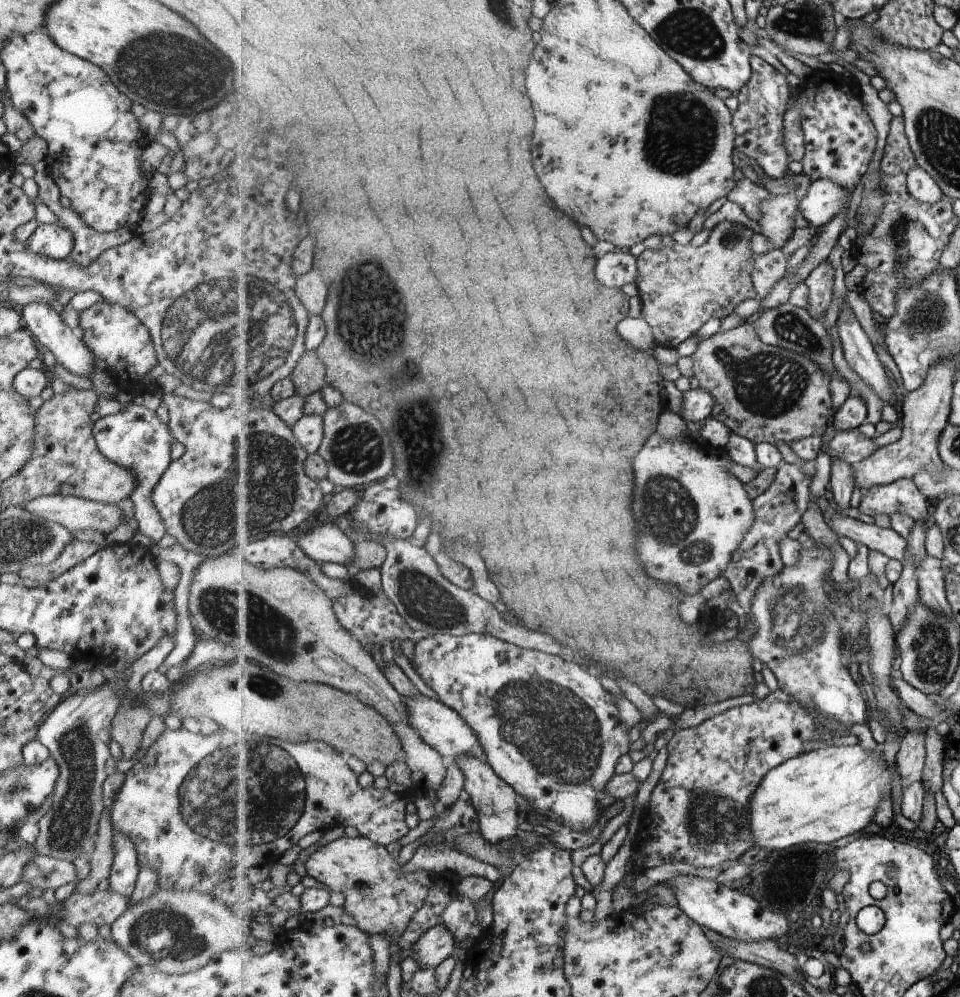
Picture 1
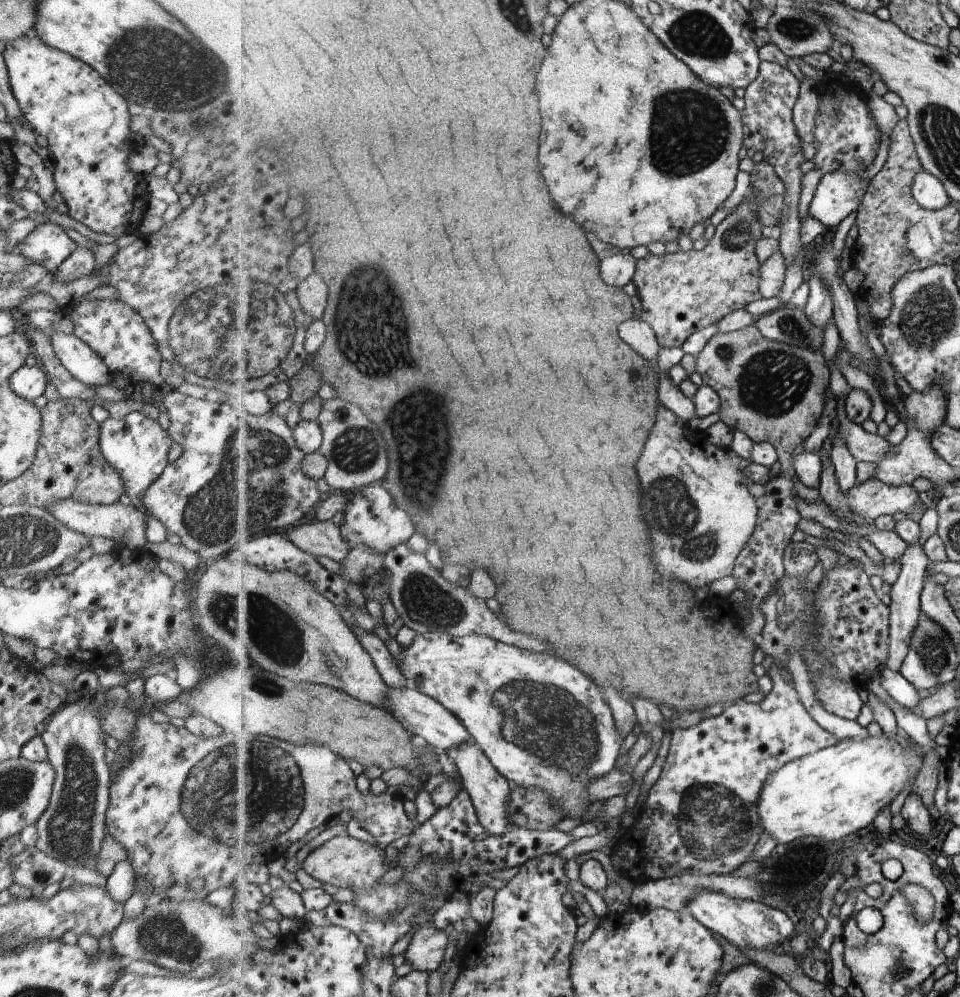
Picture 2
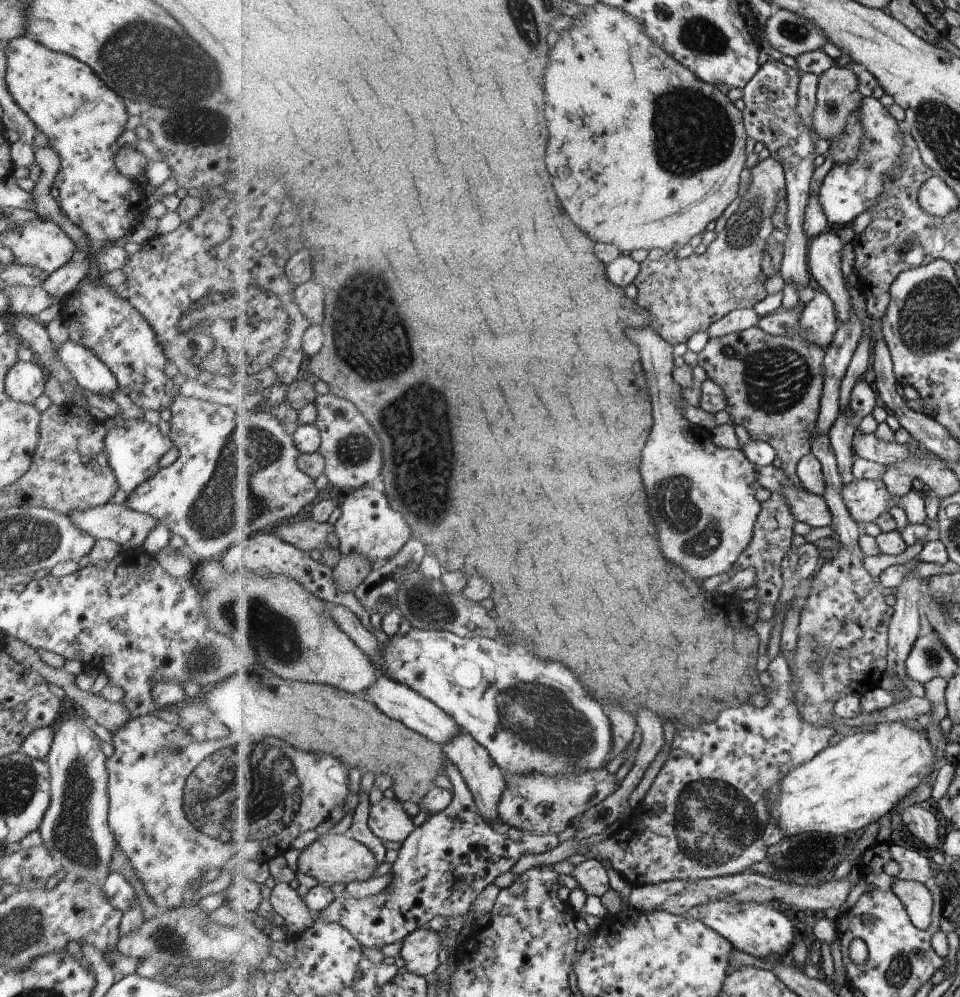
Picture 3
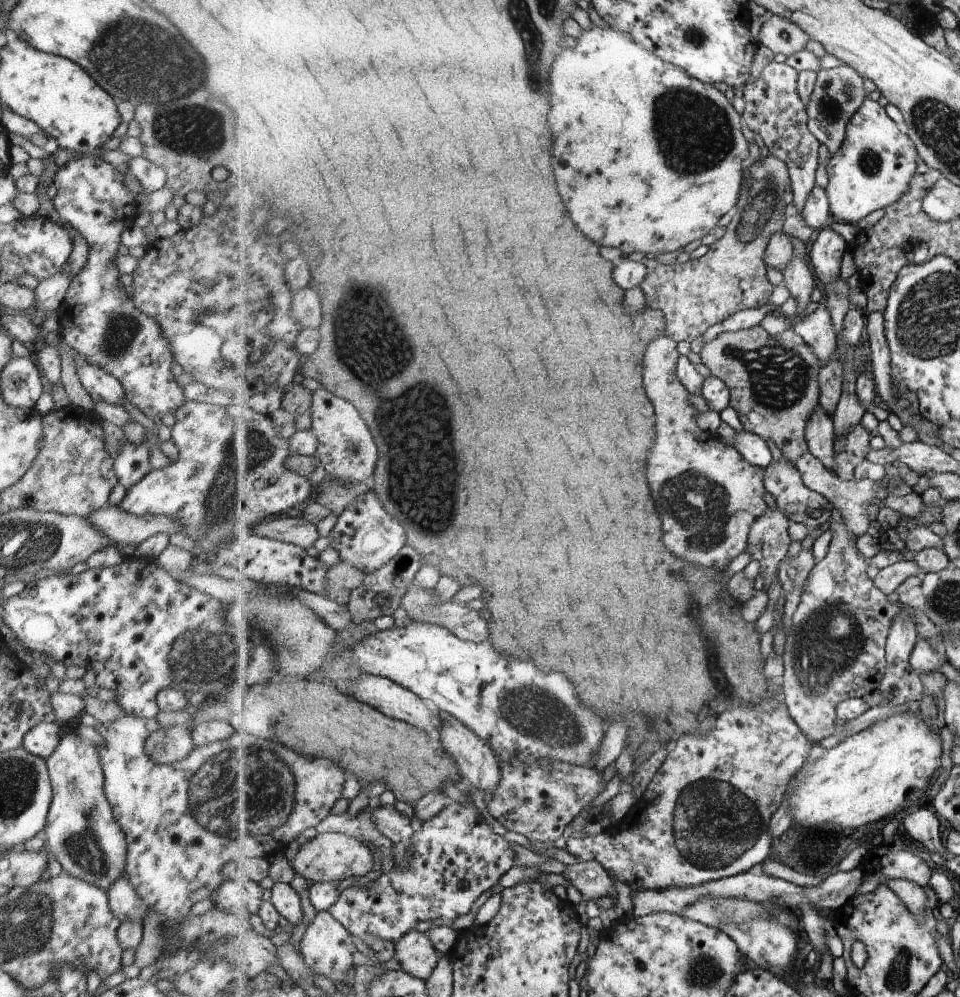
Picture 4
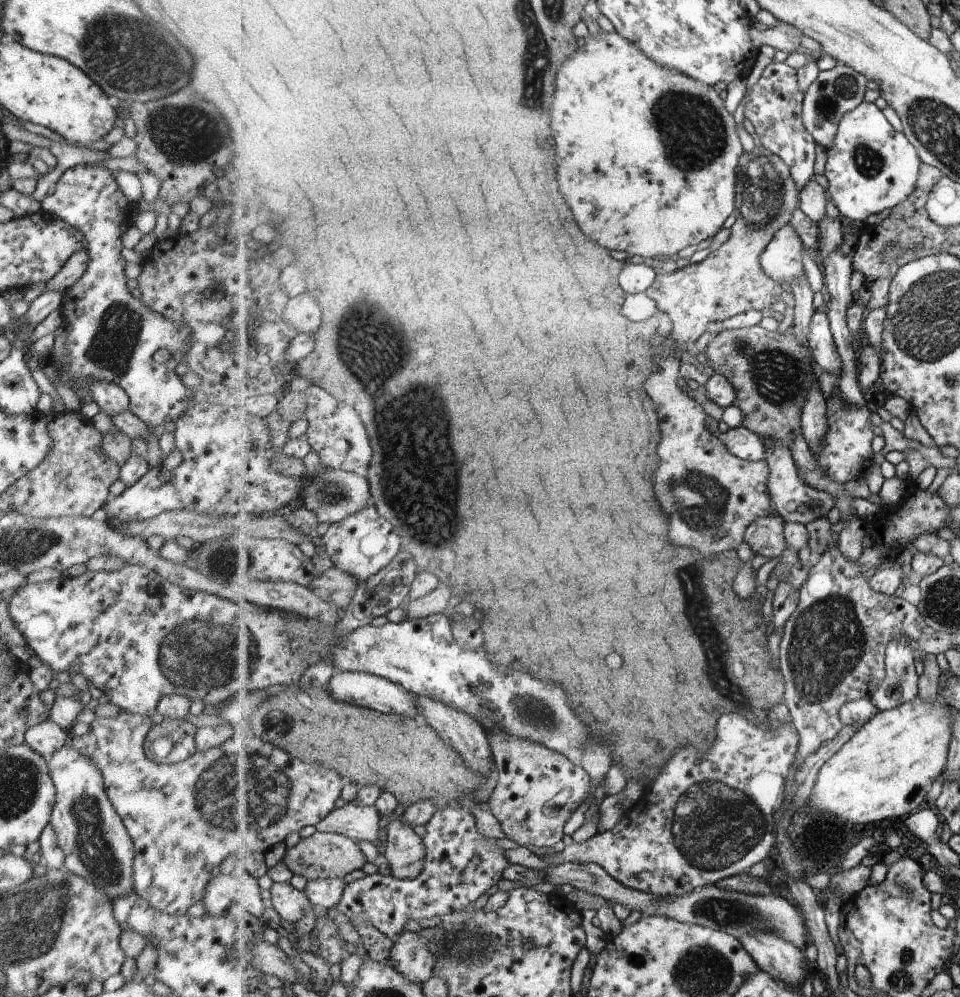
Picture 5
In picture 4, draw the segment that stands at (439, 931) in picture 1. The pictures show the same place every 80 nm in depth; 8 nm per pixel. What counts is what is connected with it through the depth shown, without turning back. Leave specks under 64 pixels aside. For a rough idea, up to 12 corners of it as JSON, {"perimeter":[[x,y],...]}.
{"perimeter":[[413,929],[394,943],[401,970],[424,981],[441,954]]}

